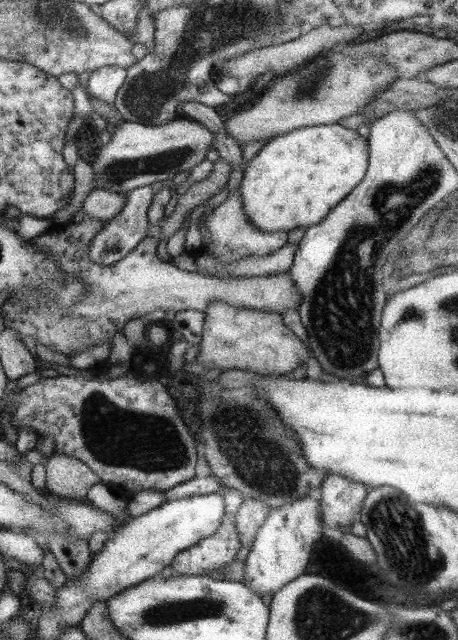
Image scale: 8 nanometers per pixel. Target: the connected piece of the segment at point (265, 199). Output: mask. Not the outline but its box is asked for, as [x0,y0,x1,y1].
[239,123,369,232]

